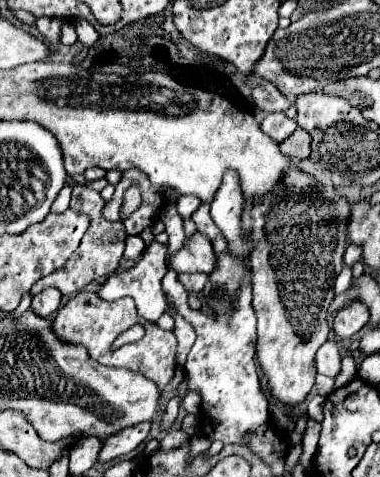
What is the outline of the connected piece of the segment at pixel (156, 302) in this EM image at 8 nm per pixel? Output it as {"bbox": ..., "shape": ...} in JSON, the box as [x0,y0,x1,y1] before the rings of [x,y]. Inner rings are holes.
{"bbox":[98,242,168,322],"shape":[[[152,242],[146,252],[142,254],[142,258],[138,260],[136,266],[128,268],[128,270],[122,270],[122,272],[116,272],[112,274],[104,286],[98,290],[98,296],[102,300],[118,300],[118,298],[124,298],[124,296],[130,296],[134,302],[136,302],[136,310],[138,314],[148,320],[148,322],[156,322],[162,314],[164,314],[164,308],[166,308],[166,298],[164,298],[164,292],[162,292],[162,278],[164,274],[168,272],[168,266],[166,266],[166,244],[160,244],[160,242]]]}

